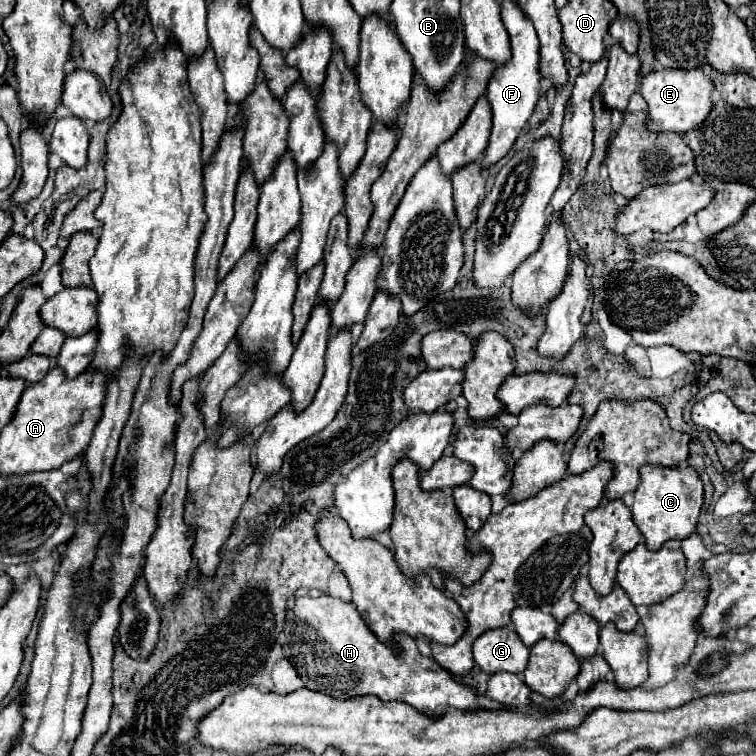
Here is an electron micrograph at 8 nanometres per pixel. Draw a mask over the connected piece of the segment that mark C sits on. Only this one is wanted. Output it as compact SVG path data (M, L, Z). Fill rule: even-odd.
M646 464L640 468L640 486L634 492L632 518L650 550L660 550L668 540L684 540L696 532L704 490L694 468L664 468Z

